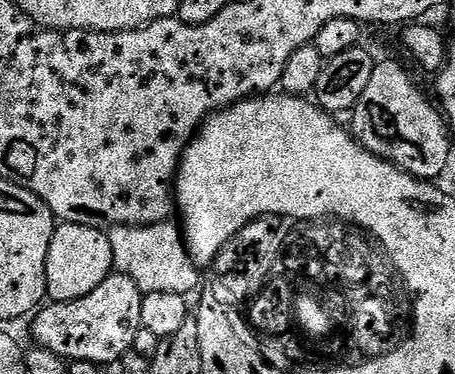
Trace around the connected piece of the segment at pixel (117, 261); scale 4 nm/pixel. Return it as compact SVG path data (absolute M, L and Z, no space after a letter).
M166 219L161 224L151 224L135 228L134 226L114 226L107 229L110 250L112 251L112 266L119 275L130 278L134 286L144 294L182 294L188 296L196 287L202 284L201 269L190 258L184 245L184 233L179 223Z

